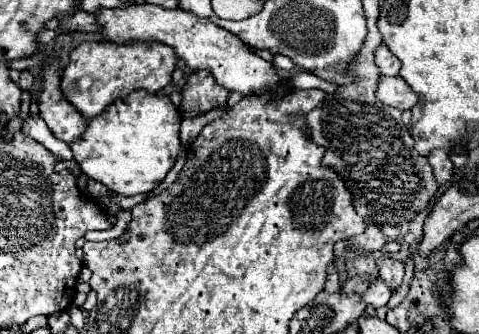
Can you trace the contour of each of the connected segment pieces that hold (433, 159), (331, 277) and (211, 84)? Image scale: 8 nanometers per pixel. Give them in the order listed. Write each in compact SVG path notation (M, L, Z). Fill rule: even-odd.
M444 149L432 151L432 153L428 155L428 163L432 165L434 175L436 175L436 181L438 181L440 185L444 185L444 183L448 183L448 181L452 179L454 165L452 165L452 161L450 161L450 157L448 157L448 153L446 153Z
M332 263L332 267L328 269L328 281L326 281L324 289L326 289L328 293L336 293L336 291L340 291L340 287L342 287L342 283L340 283L340 277L338 277L338 269L336 269L336 265Z
M202 69L188 75L186 83L180 89L180 95L180 113L184 119L188 119L204 115L216 107L226 107L230 91L226 87L220 87L216 79L208 73L208 69Z

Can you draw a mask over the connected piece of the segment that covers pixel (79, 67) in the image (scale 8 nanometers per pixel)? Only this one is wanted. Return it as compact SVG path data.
M94 41L94 43L82 43L70 53L70 63L62 73L62 93L64 97L86 117L92 119L100 115L108 105L112 105L116 99L124 99L132 91L146 89L148 93L158 93L162 91L176 69L178 55L172 51L172 47L164 43L154 43L154 41L126 41L126 43L110 43L110 41Z

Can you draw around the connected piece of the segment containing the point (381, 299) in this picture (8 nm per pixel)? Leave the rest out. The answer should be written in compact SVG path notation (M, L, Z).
M378 279L378 281L364 293L364 301L366 301L368 305L374 305L376 309L378 309L378 307L384 307L390 297L392 297L392 289L390 289L382 279Z

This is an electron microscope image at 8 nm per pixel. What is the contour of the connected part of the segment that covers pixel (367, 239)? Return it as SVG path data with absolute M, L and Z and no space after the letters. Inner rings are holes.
M370 223L366 227L364 233L356 235L350 243L350 247L356 247L360 253L372 253L372 251L380 251L382 245L386 243L386 237L382 233L382 225L380 223Z

